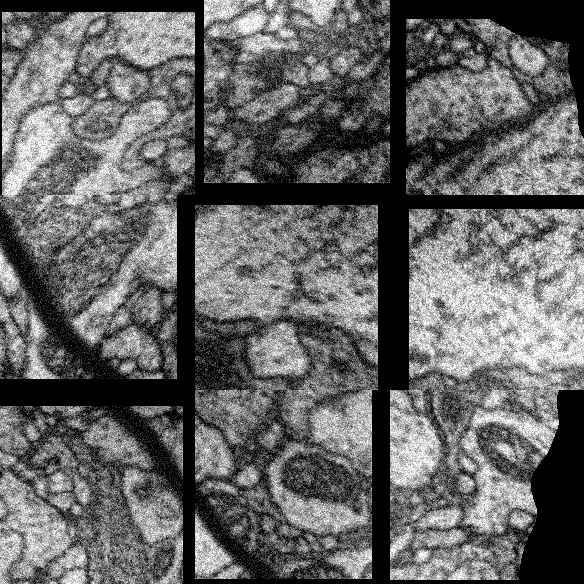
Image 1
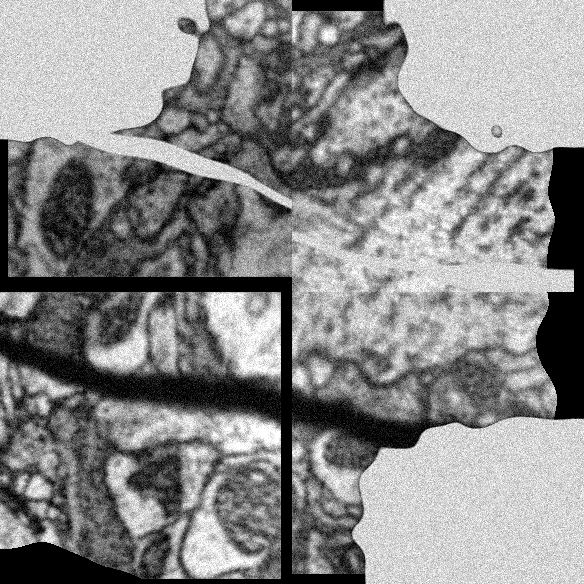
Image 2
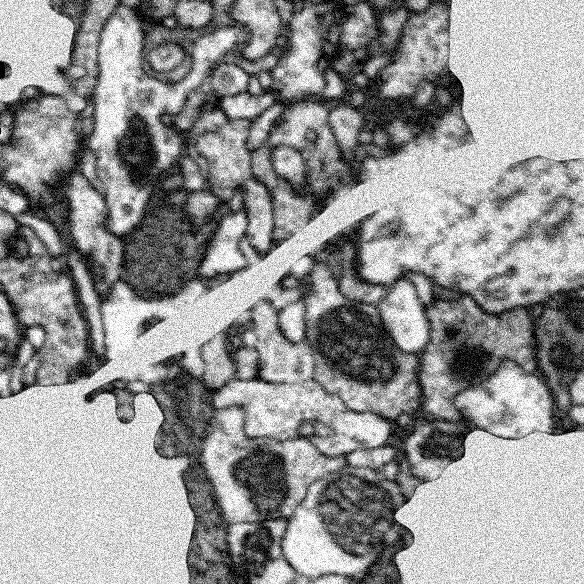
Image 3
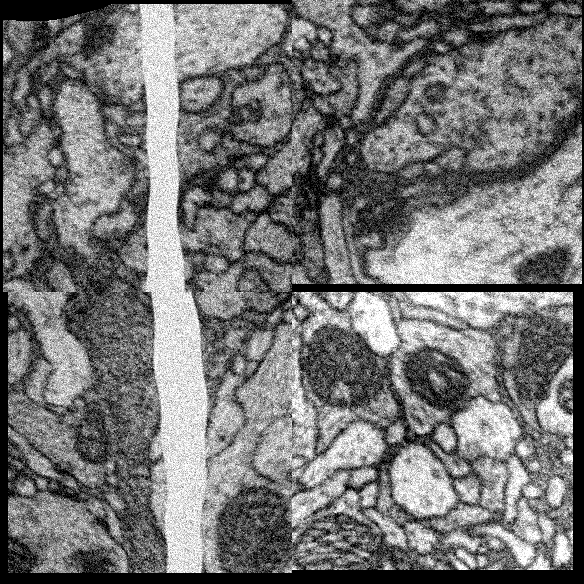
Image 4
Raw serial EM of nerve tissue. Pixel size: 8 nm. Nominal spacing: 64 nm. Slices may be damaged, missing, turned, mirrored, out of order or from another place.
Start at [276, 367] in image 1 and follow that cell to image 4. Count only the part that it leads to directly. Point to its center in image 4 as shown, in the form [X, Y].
[370, 316]

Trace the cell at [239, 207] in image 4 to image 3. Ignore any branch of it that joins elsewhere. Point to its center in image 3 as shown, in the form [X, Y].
[243, 106]

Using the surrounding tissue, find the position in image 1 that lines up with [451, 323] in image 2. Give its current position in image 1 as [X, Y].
[470, 337]

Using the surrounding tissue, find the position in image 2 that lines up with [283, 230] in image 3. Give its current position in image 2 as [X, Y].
[186, 312]

